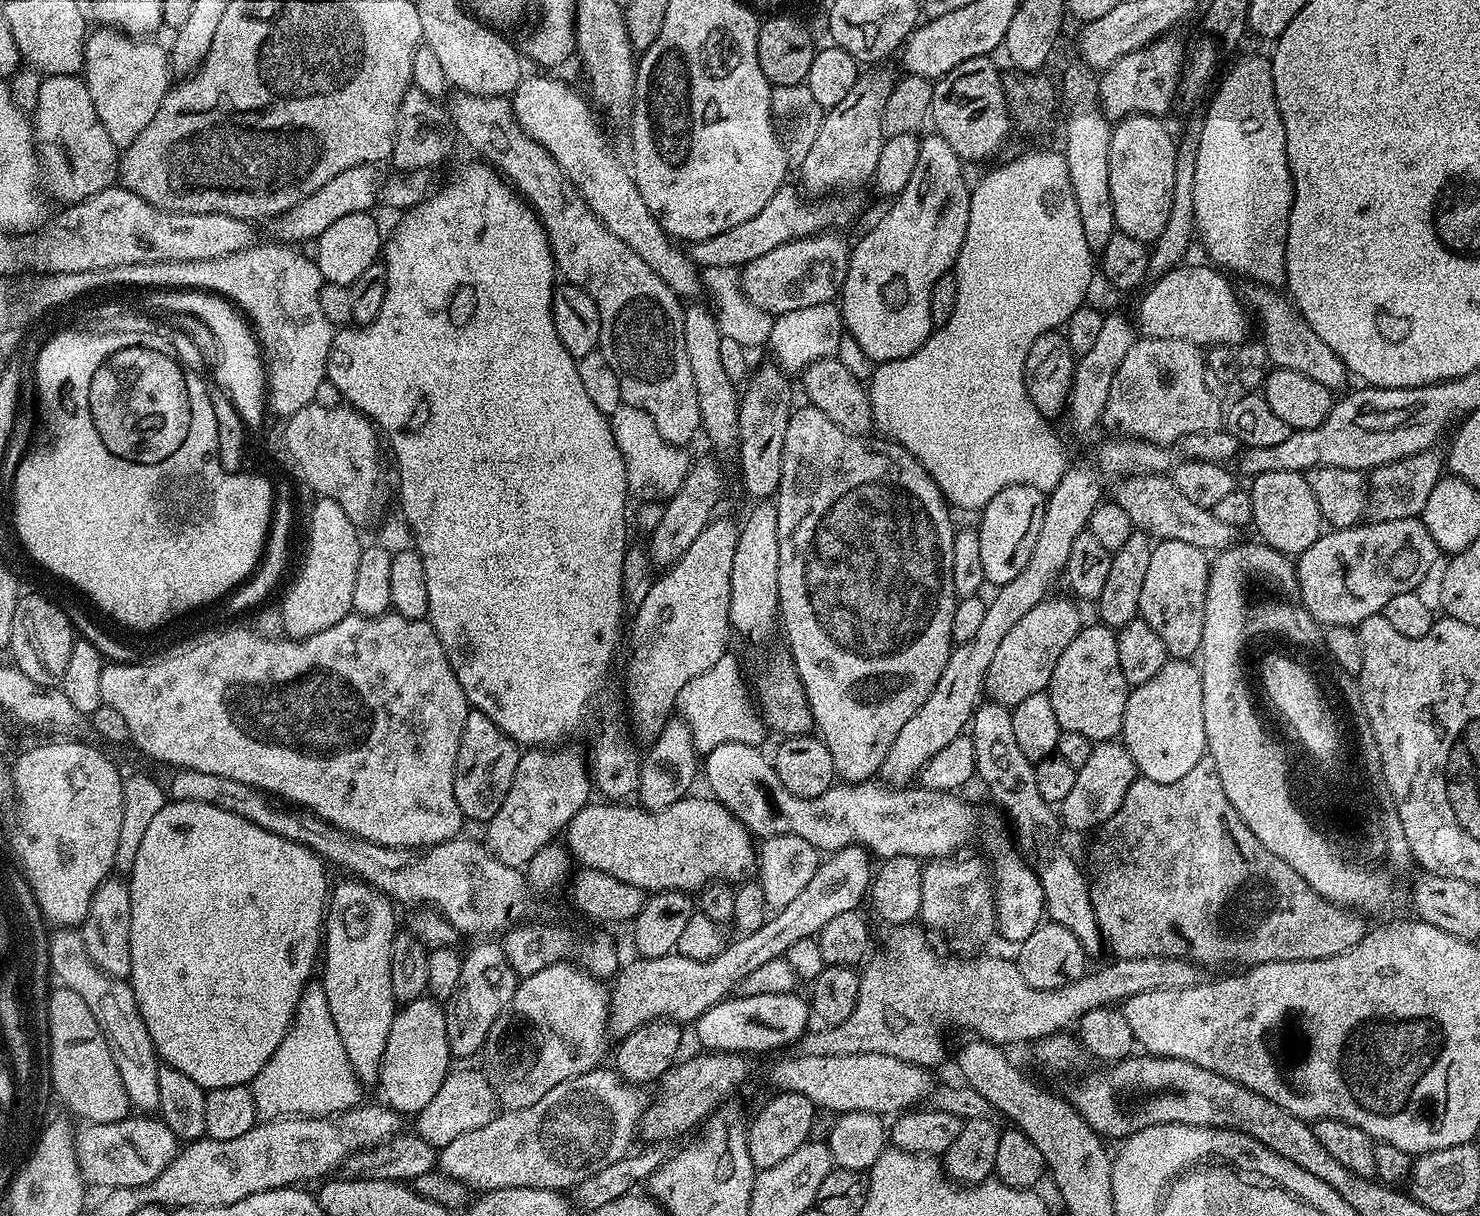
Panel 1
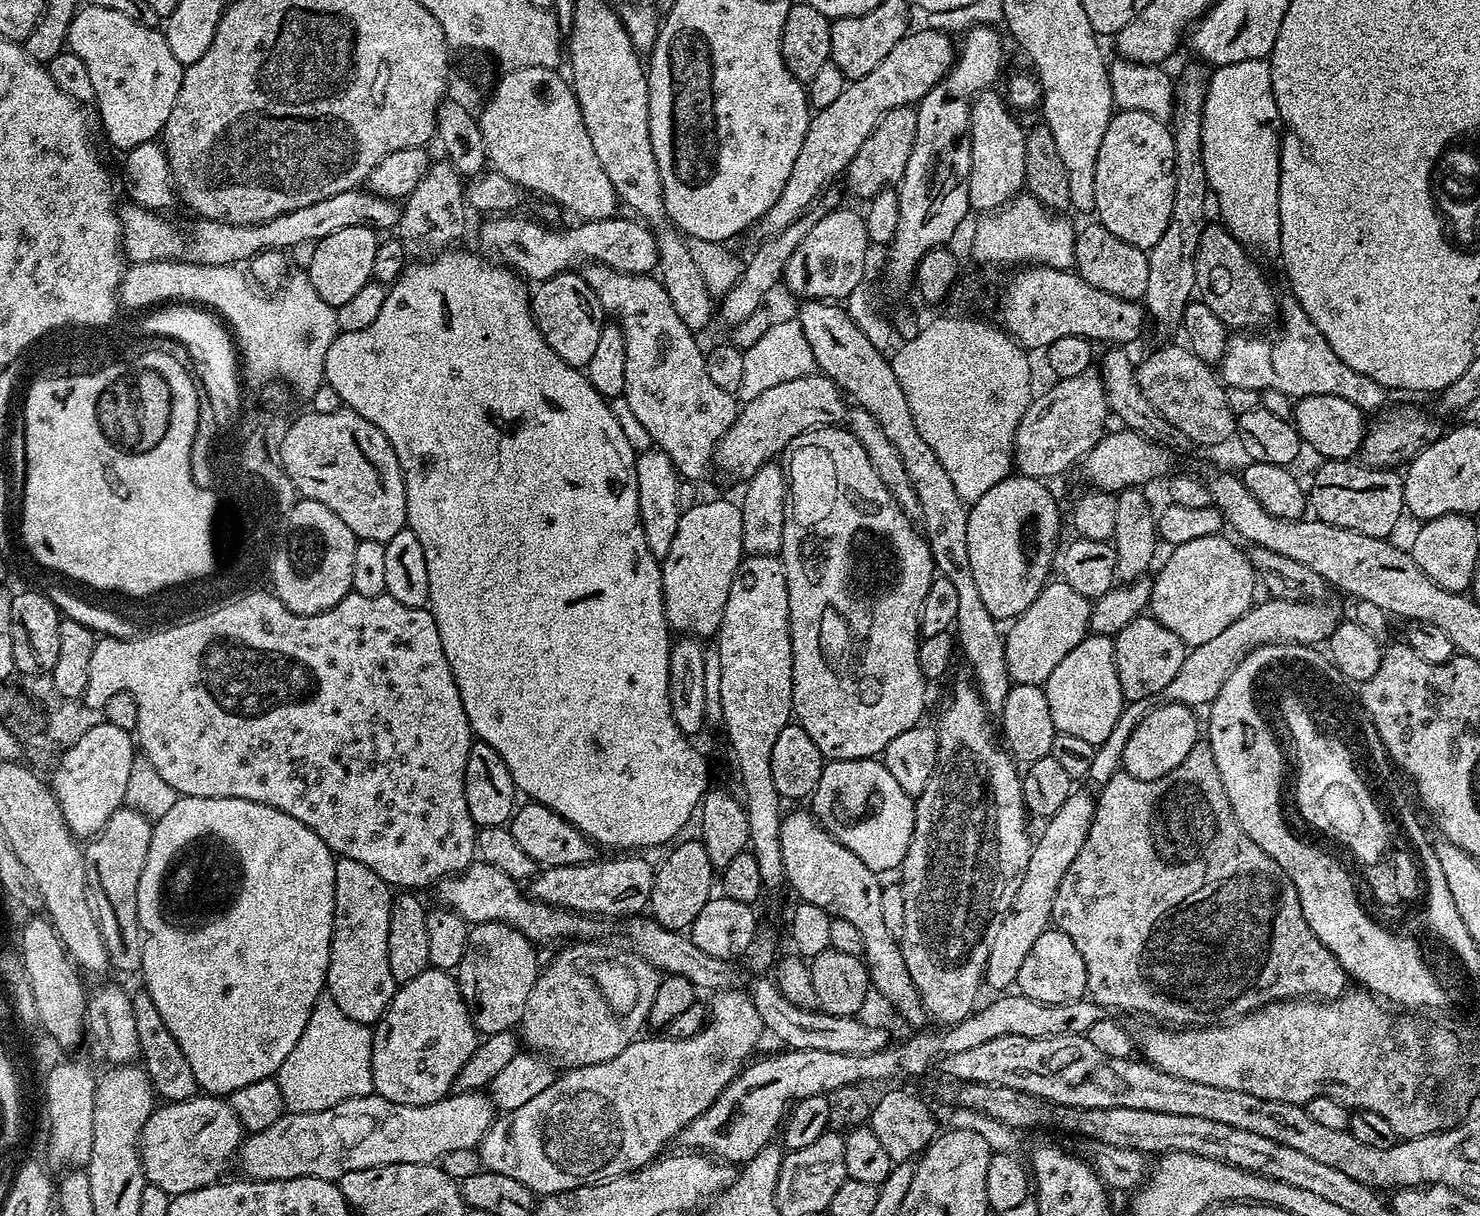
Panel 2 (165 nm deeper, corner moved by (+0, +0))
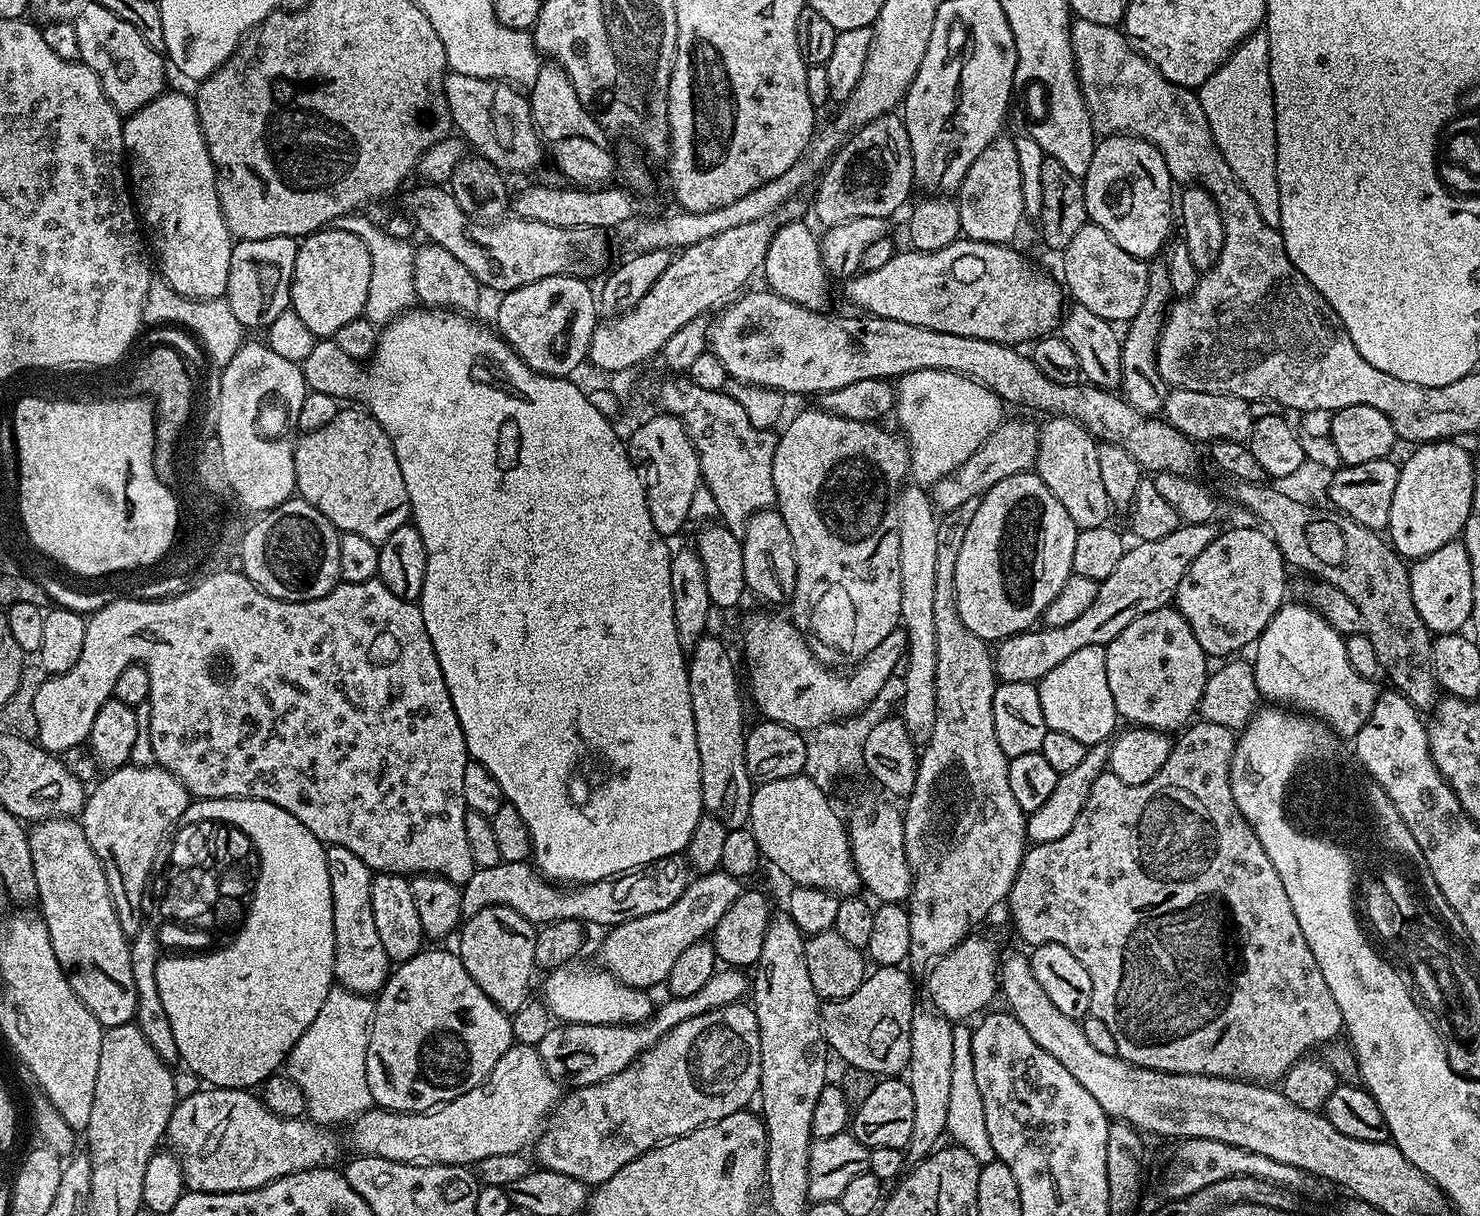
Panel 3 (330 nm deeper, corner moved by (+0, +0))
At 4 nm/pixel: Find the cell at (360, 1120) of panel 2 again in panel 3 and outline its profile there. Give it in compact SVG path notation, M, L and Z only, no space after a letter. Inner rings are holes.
M516 1042L498 1058L492 1073L474 1090L431 1112L390 1112L374 1106L355 1117L350 1124L352 1144L361 1156L377 1156L390 1162L475 1166L482 1158L494 1158L494 1154L524 1150L528 1139L530 1144L561 1099L559 1087L548 1075L539 1047Z

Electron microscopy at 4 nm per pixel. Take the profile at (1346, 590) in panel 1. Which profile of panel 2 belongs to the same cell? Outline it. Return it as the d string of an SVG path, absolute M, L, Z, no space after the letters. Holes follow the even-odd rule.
M1265 599L1265 604L1257 603L1248 609L1242 618L1230 622L1222 637L1225 665L1237 664L1253 646L1269 644L1307 644L1320 646L1340 624L1342 613L1332 604L1325 602L1297 602L1295 600Z

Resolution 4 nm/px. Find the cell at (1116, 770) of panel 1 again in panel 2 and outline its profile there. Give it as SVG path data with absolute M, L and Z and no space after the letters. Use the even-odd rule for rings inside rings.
M1073 790L1070 798L1062 802L1062 807L1043 821L1044 829L1040 837L1035 837L1022 886L1018 886L1018 894L1014 894L1014 902L1008 908L1008 913L991 933L990 958L986 962L983 978L987 987L989 984L992 988L1004 988L1000 990L1011 989L1018 978L1018 970L1022 970L1022 962L1026 962L1026 954L1030 954L1030 946L1034 946L1034 942L1038 942L1038 938L1048 931L1052 924L1054 894L1058 894L1058 886L1066 870L1070 870L1070 862L1074 862L1074 858L1078 858L1078 850L1082 850L1082 842L1086 840L1092 825L1095 809L1093 793Z

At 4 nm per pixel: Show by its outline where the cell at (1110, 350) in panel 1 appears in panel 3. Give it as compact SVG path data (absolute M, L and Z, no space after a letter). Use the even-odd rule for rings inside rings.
M1005 419L1000 425L992 431L990 438L962 462L955 472L946 474L941 480L937 480L931 485L930 497L932 503L941 513L947 514L963 509L963 504L967 500L975 501L977 498L989 492L1002 478L1010 478L1019 472L1029 471L1036 463L1038 454L1038 435L1037 425L1031 424L1028 420L1011 420Z

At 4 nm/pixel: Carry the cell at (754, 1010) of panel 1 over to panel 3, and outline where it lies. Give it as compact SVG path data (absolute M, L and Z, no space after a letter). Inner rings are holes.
M569 962L551 969L544 980L544 995L542 1001L548 1011L557 1021L566 1024L642 1024L652 1017L654 1003L643 988L631 988L618 980L613 972L603 967L591 968L588 964Z

